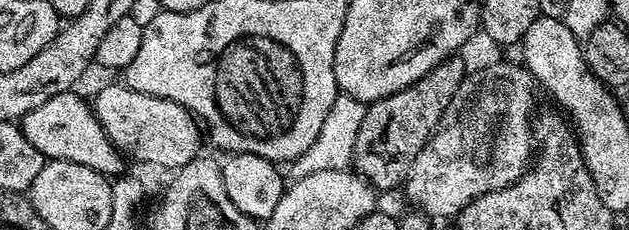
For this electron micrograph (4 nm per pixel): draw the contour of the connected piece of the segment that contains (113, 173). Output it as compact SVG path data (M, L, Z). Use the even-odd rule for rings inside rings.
M69 90L54 94L54 98L46 98L38 110L30 110L30 114L22 117L26 138L30 138L34 150L38 150L48 160L78 162L78 166L90 166L90 170L98 170L109 178L119 177L125 171L125 157L102 130L91 103L87 99L84 101L78 93Z

